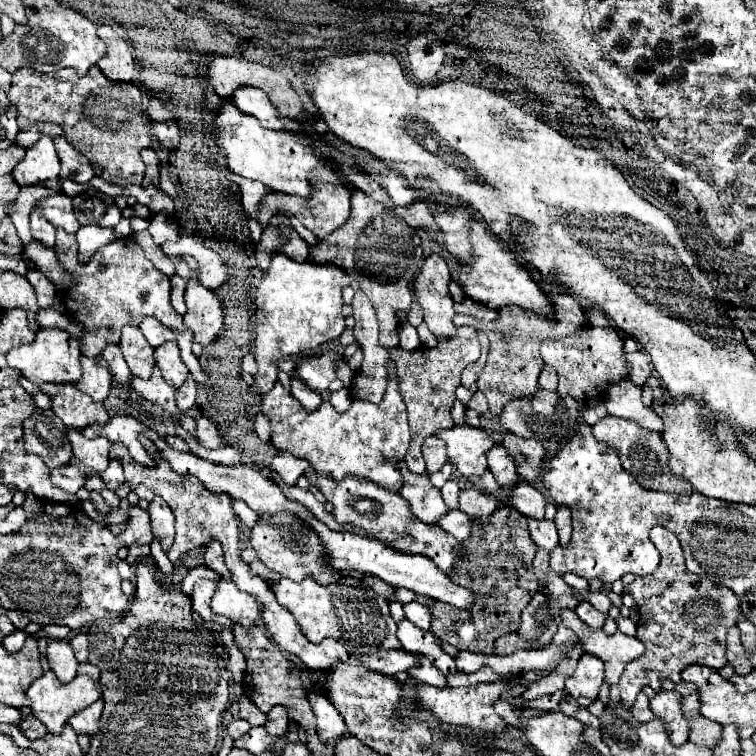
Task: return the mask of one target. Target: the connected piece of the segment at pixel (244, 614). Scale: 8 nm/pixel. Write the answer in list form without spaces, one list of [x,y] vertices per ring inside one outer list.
[[[224,580],[218,582],[218,590],[212,598],[212,612],[226,616],[244,628],[256,626],[256,620],[260,618],[260,606],[256,604],[256,598],[240,592],[236,584]]]

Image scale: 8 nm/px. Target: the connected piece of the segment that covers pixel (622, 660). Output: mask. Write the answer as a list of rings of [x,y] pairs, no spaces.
[[[572,608],[562,610],[562,622],[566,628],[574,630],[574,634],[580,638],[580,642],[588,654],[600,658],[606,664],[604,680],[608,686],[618,684],[618,678],[620,678],[624,666],[644,654],[644,644],[638,638],[620,634],[620,632],[614,636],[608,636],[608,634],[604,634],[604,630],[588,628],[588,624],[584,624]]]

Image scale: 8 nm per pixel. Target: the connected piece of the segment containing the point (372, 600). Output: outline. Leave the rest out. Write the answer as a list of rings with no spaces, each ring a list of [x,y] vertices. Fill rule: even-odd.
[[[280,578],[278,582],[272,582],[270,588],[310,642],[334,638],[348,644],[348,652],[352,654],[374,654],[378,648],[402,648],[396,638],[396,622],[390,616],[388,602],[376,596],[368,586],[344,588],[340,582],[320,586],[312,578],[304,578],[302,582]]]

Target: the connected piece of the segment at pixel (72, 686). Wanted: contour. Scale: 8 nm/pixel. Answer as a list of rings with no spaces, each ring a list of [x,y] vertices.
[[[44,672],[38,680],[34,680],[28,686],[26,696],[30,700],[32,716],[36,716],[48,728],[48,732],[60,734],[64,724],[68,722],[68,718],[72,714],[76,714],[80,708],[86,708],[88,704],[92,704],[94,700],[100,698],[100,690],[98,690],[98,684],[92,678],[88,678],[88,676],[76,676],[72,682],[60,684],[58,678],[52,672]]]

